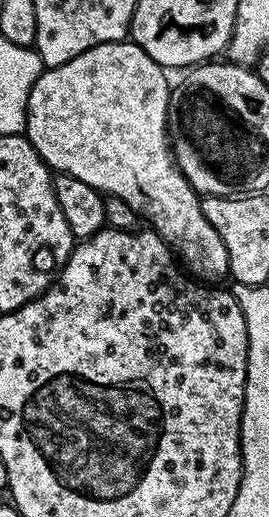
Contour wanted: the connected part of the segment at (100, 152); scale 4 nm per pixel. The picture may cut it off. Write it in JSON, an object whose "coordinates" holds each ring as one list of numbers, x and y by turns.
{"coordinates":[[130,39,98,45,77,55,77,59,69,59,69,63,61,63,61,67,44,68,28,97,25,136,48,169,82,179,104,195,125,199,125,203,129,203,129,207,133,207,133,211,171,248,180,266,194,280,223,283,231,272,229,251,225,251,225,243,221,243,221,235,217,235,213,223,205,219,200,194,185,179,171,156,167,108,172,86,167,85,166,75,165,69]]}

